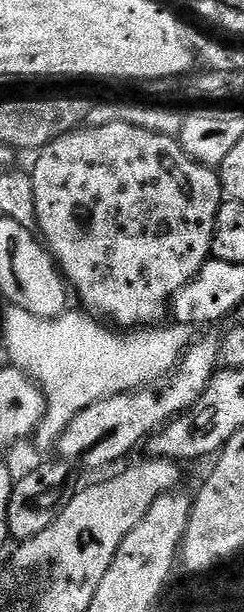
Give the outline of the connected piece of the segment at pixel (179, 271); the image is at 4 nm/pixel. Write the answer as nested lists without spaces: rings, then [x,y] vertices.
[[[112,122],[102,126],[86,125],[84,128],[72,130],[69,134],[59,136],[51,144],[44,146],[36,158],[37,163],[31,166],[31,173],[35,184],[37,230],[49,253],[52,254],[54,262],[65,275],[66,283],[75,291],[76,297],[77,294],[81,297],[82,304],[86,306],[82,307],[114,327],[117,325],[153,328],[164,323],[170,317],[170,303],[173,297],[192,281],[203,268],[203,264],[210,261],[213,253],[215,220],[223,201],[220,173],[214,167],[205,166],[189,158],[174,135],[151,132],[147,128],[139,128],[135,124],[122,122]]]

